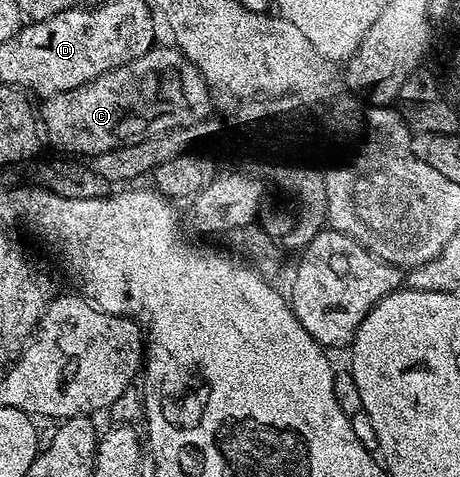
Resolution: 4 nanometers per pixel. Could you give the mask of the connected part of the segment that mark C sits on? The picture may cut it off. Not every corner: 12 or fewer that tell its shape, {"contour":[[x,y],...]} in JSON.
{"contour":[[179,47],[38,111],[49,143],[95,157],[213,114]]}

